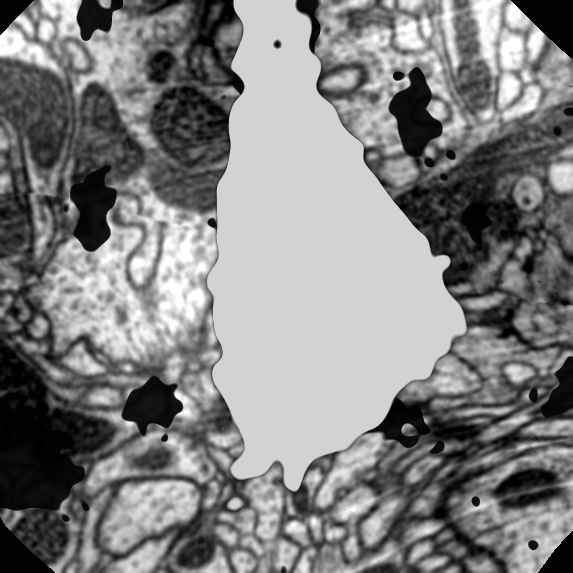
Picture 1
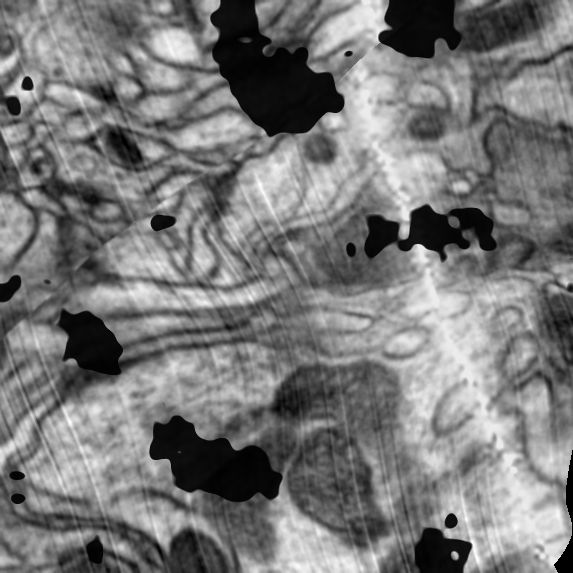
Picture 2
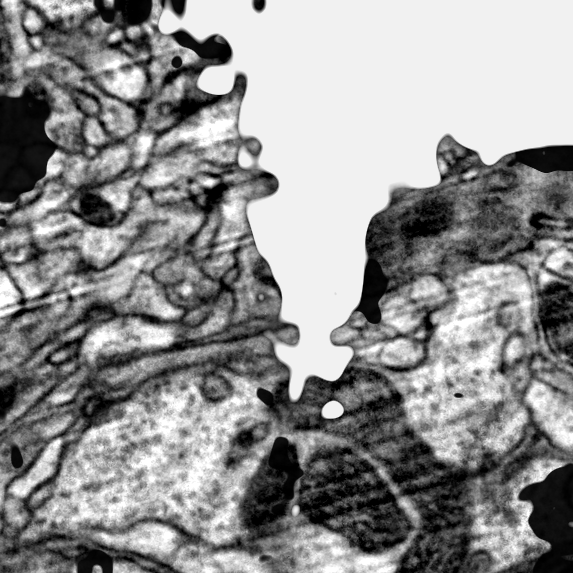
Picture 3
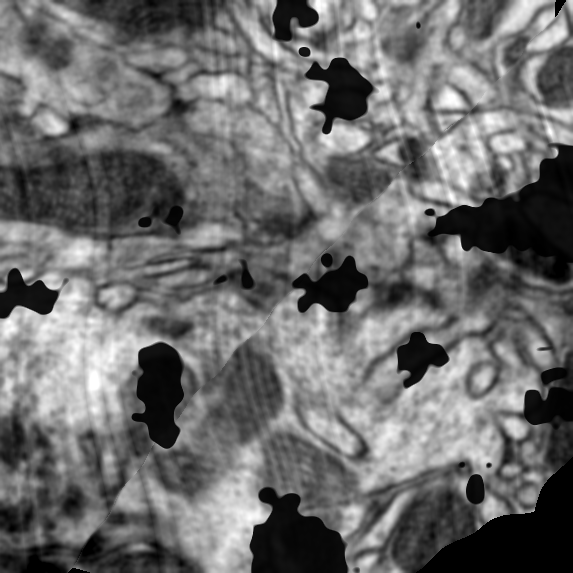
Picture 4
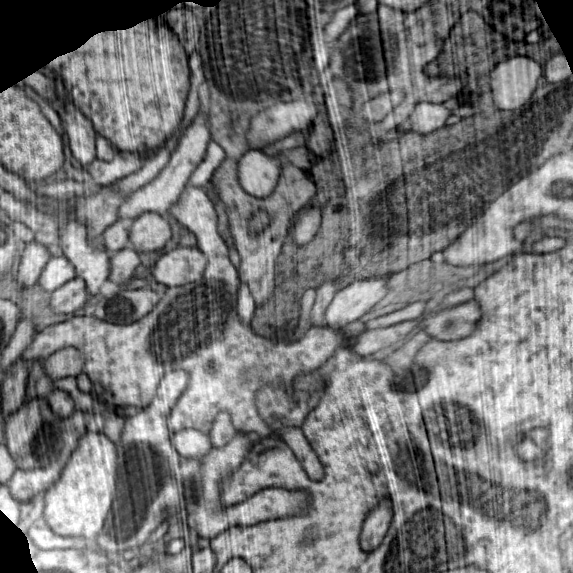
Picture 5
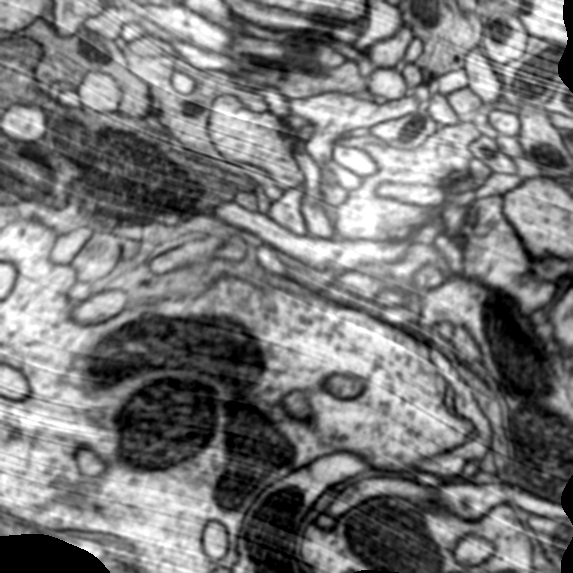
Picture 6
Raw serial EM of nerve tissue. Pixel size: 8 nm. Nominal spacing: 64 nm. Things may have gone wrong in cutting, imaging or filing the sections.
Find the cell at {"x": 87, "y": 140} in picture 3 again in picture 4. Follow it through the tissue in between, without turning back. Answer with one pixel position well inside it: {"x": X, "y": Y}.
{"x": 391, "y": 115}

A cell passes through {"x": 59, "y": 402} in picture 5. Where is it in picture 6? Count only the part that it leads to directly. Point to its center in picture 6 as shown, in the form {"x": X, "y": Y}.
{"x": 509, "y": 144}

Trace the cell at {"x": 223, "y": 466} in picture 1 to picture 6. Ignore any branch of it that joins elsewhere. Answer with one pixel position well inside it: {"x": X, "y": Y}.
{"x": 454, "y": 216}

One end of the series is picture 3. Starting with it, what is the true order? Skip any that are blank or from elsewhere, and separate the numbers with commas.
3, 2, 6, 1, 4, 5

